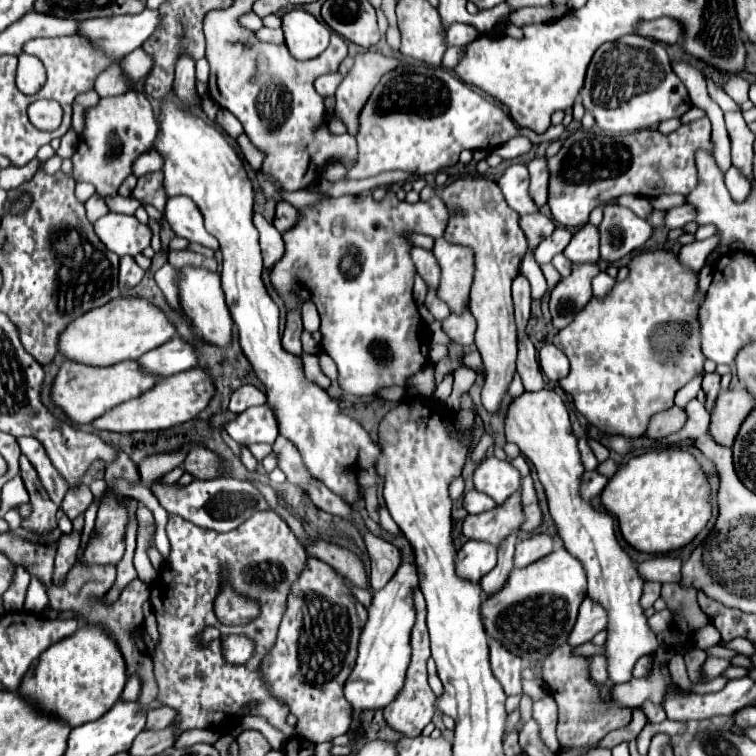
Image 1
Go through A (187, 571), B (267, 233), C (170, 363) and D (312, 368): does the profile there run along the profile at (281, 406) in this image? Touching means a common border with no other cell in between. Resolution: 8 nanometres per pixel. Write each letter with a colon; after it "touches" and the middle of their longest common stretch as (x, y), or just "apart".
A: apart
B: touches (258, 239)
C: apart
D: touches (309, 379)

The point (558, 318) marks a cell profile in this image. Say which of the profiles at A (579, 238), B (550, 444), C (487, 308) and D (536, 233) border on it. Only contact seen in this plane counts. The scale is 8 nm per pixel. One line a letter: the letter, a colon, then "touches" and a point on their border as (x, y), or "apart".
A: touches (584, 261)
B: apart
C: apart
D: apart

